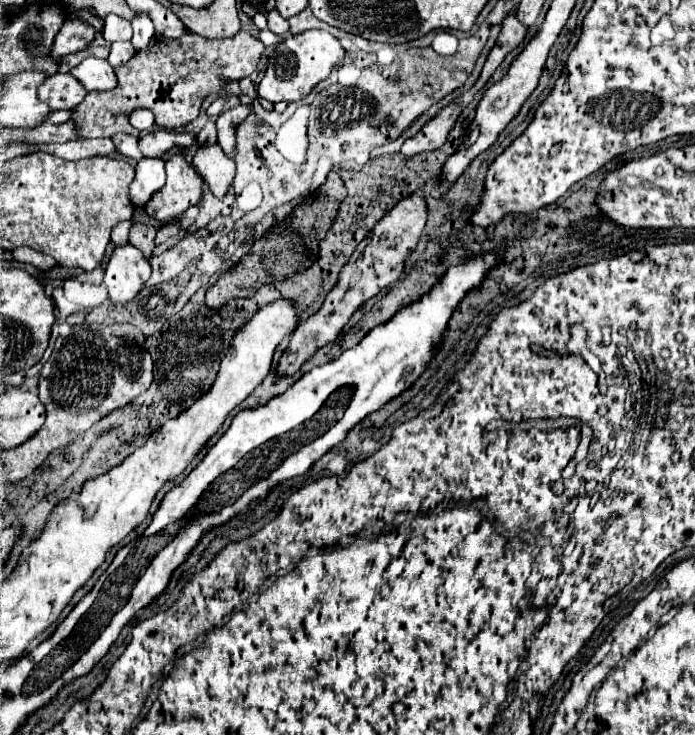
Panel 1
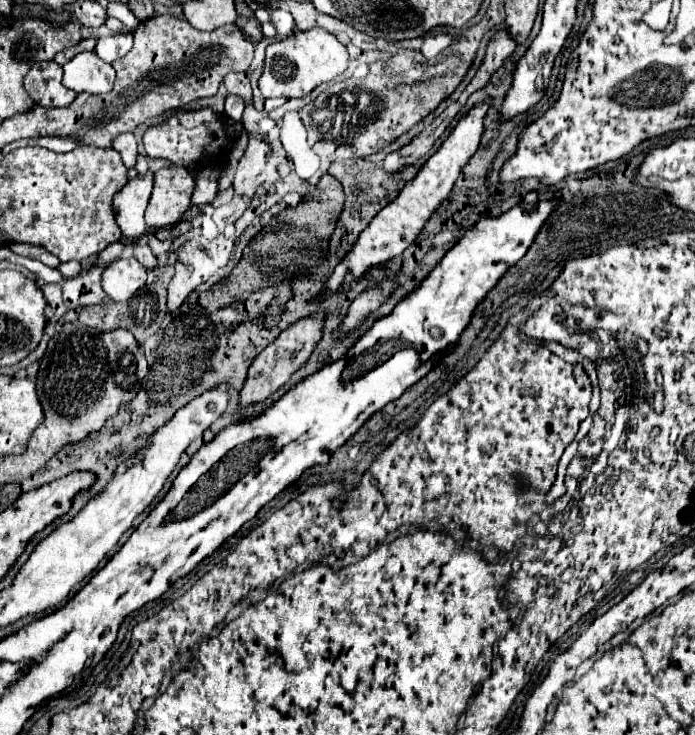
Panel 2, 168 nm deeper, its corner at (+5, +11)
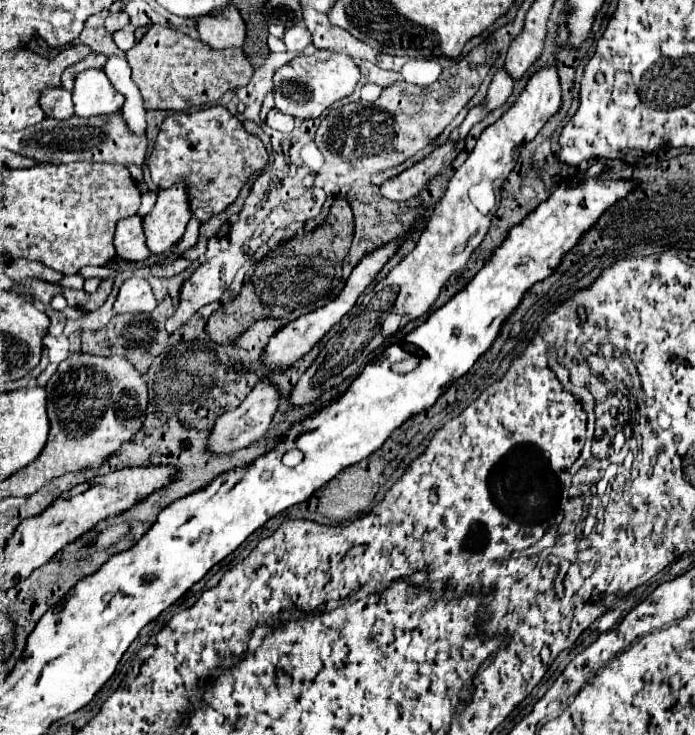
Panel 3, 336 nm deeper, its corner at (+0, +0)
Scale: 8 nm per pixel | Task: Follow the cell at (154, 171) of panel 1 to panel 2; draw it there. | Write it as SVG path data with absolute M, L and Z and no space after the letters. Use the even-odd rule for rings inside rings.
M148 170L146 174L136 174L114 196L116 222L126 238L140 238L146 232L144 210L152 192L152 176L152 170Z

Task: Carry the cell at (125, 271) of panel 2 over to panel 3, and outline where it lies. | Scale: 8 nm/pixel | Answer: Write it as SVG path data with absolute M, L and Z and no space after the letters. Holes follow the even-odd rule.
M127 279L117 295L115 313L151 313L157 307L151 285L145 279Z

